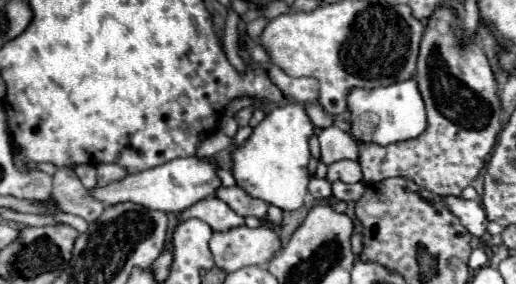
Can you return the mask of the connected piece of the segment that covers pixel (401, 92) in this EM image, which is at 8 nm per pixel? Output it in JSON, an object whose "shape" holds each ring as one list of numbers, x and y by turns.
{"shape":[[416,78,394,82,388,86,378,86,372,90,352,88,346,96,350,112,350,134,362,144,388,146,394,142,404,142,418,138,426,130,426,108,418,90]]}

